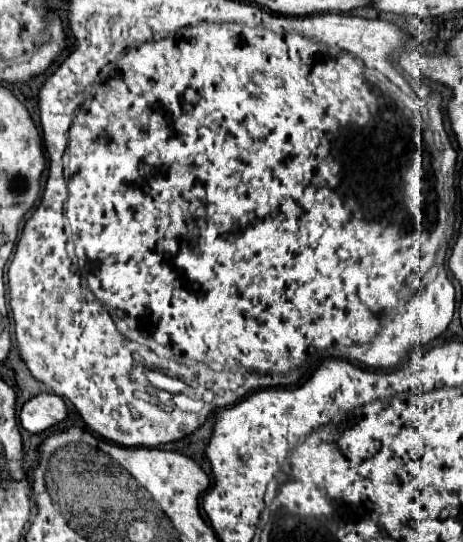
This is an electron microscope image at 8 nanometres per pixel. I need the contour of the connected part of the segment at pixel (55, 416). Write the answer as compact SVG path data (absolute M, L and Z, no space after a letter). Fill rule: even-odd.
M41 393L21 409L21 425L29 433L43 433L67 417L67 405L59 395Z

